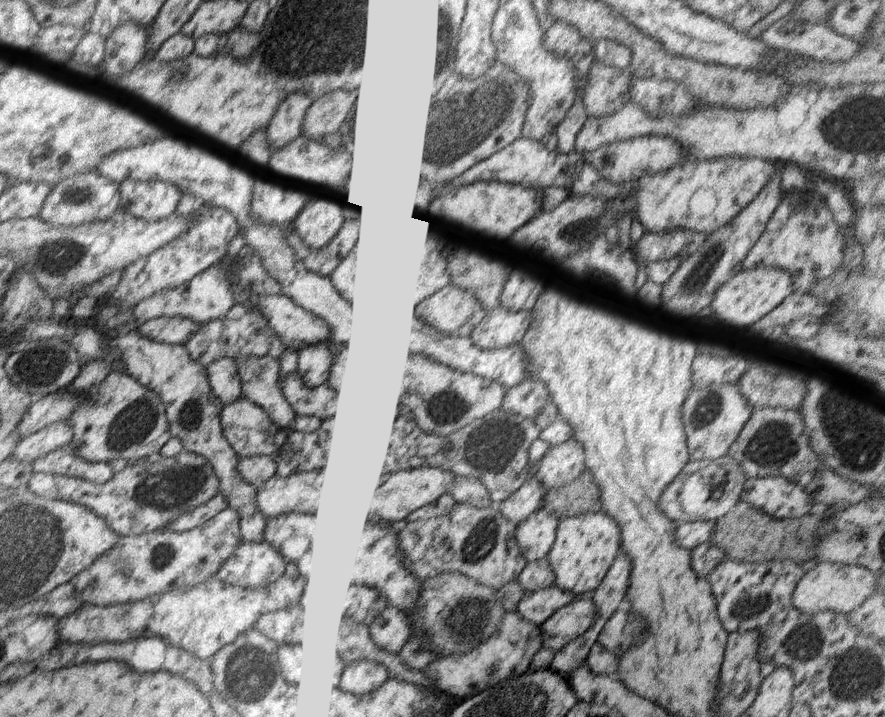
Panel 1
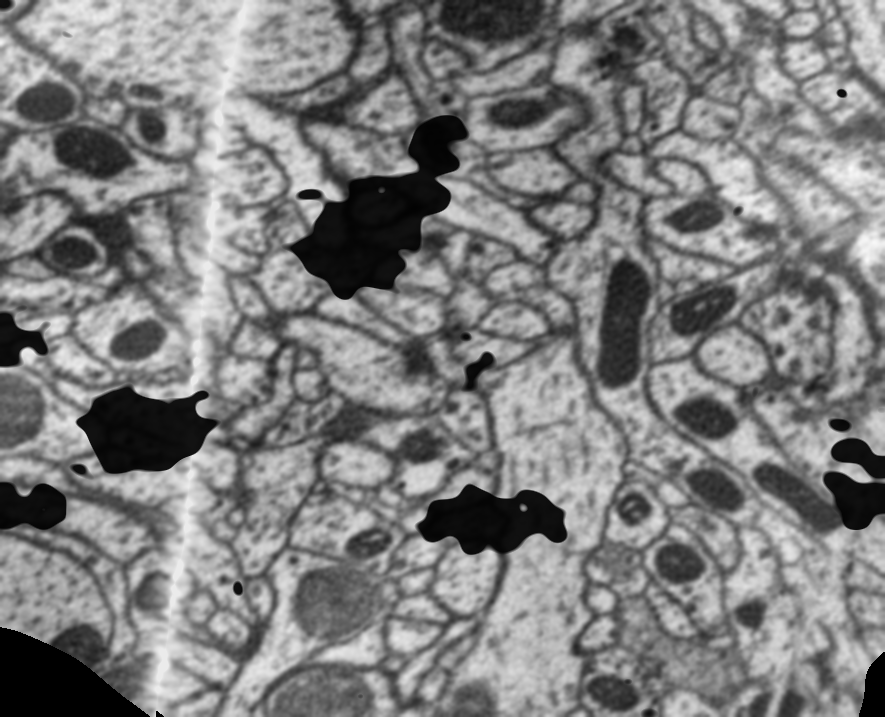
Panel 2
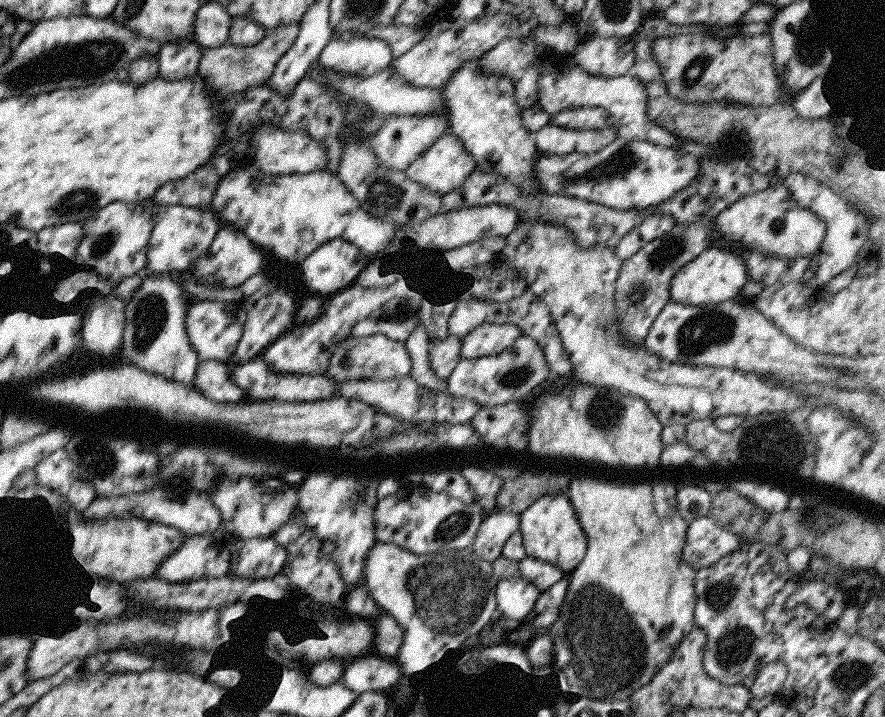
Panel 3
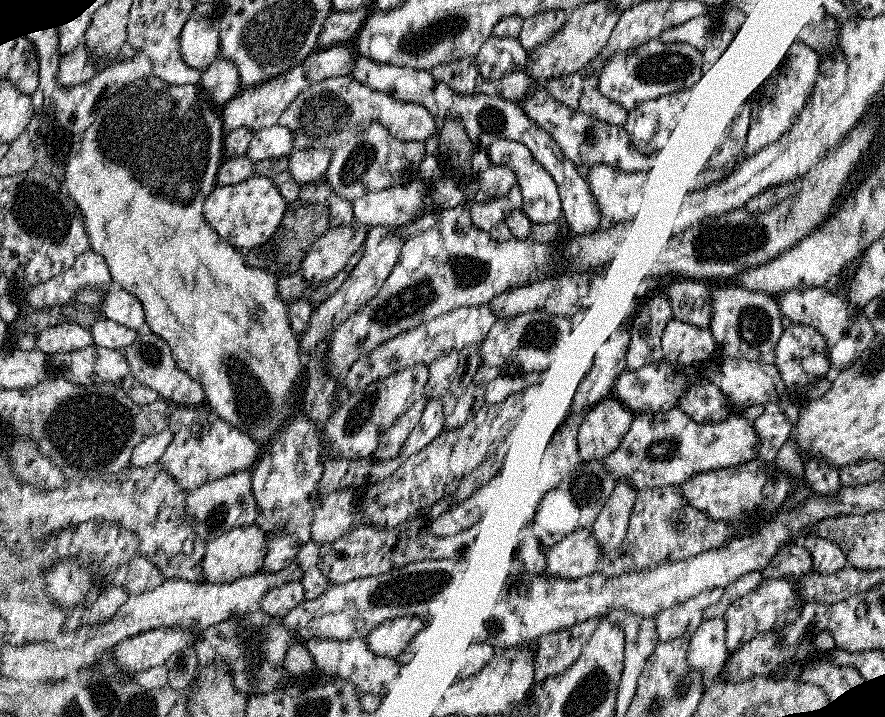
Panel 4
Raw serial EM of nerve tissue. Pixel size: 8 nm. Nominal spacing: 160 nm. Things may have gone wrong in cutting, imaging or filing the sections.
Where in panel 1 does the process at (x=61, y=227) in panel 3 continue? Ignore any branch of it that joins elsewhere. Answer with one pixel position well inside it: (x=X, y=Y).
(x=22, y=200)

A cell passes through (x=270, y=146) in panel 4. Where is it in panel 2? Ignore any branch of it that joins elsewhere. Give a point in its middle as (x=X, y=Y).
(x=404, y=636)

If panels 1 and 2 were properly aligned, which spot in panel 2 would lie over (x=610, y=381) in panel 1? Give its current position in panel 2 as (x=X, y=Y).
(x=553, y=431)

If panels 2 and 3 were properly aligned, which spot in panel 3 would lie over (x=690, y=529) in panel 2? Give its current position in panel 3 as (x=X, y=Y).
(x=735, y=457)

